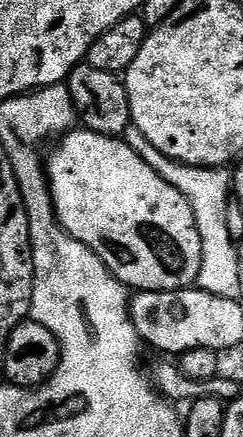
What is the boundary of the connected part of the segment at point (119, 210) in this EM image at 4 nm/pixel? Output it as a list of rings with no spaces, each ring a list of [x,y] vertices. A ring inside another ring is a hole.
[[[76,127],[63,134],[63,136],[55,142],[55,145],[56,150],[54,150],[52,154],[49,152],[46,157],[48,186],[52,189],[52,206],[56,208],[56,220],[60,222],[60,225],[68,234],[74,239],[81,241],[90,251],[94,251],[94,255],[98,255],[98,259],[102,259],[104,266],[106,266],[123,285],[127,285],[129,290],[142,293],[149,293],[150,291],[165,293],[166,291],[174,291],[175,289],[187,289],[197,284],[200,268],[202,267],[202,239],[198,235],[198,223],[194,219],[194,211],[190,207],[188,200],[182,195],[182,191],[178,191],[173,185],[166,183],[166,179],[162,179],[156,174],[154,167],[147,165],[145,161],[129,147],[128,142],[120,137],[110,137],[107,133],[98,132],[97,129]]]

